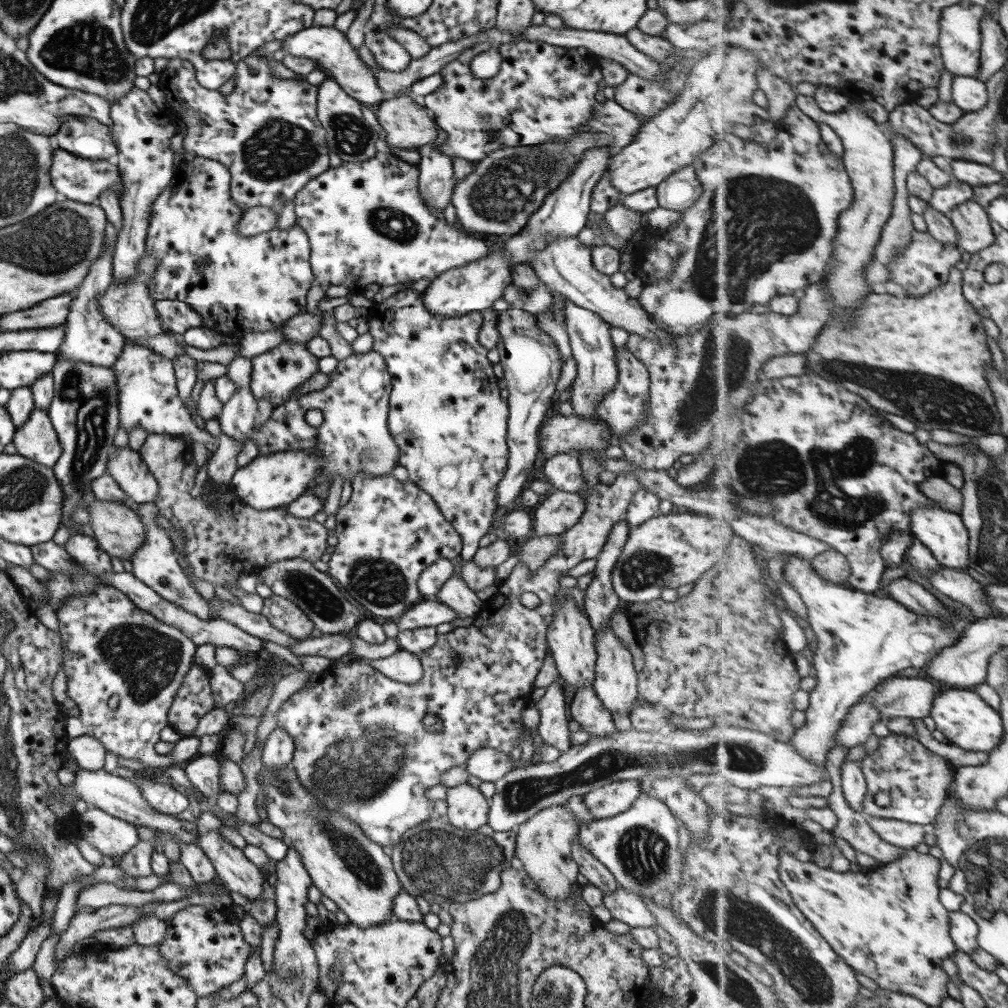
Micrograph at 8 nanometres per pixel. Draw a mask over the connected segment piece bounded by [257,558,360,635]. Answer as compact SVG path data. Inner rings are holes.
M290 558L289 560L280 560L257 571L260 583L266 585L274 595L292 601L300 610L302 610L308 619L324 635L346 634L360 622L359 610L354 604L350 604L340 592L340 588L334 584L334 580L327 573L317 570L314 564L302 558Z

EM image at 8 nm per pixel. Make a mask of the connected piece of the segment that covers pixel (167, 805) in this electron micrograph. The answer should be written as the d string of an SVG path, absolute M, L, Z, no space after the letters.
M140 775L140 780L136 786L140 787L142 797L158 811L158 813L178 814L188 809L188 798L183 790L178 790L174 784L160 784L152 782L150 778L144 780Z

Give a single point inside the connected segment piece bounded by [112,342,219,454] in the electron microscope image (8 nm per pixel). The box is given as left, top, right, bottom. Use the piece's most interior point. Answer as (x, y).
(148, 398)

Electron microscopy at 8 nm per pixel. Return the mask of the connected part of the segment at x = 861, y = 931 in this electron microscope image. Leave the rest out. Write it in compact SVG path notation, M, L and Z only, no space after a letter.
M909 849L897 861L880 865L876 869L859 872L836 872L818 864L795 857L790 850L782 854L781 874L785 886L792 892L802 912L833 944L846 962L858 973L878 983L881 990L910 993L932 1006L942 1006L948 993L950 974L944 970L944 960L959 951L952 933L952 912L941 901L940 872L942 862L932 854Z

